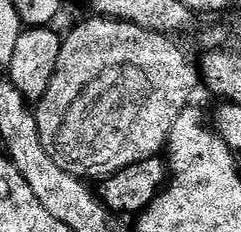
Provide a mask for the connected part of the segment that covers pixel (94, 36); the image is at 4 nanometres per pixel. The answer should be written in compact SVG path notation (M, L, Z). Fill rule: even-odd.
M92 17L88 22L80 21L63 38L53 80L37 102L37 119L45 152L49 152L65 172L84 180L102 180L135 162L156 157L166 147L177 116L188 109L190 102L187 101L195 90L197 78L195 74L187 74L183 54L168 35L113 18ZM137 102L141 102L141 106L135 106L139 112L131 114L131 106Z

